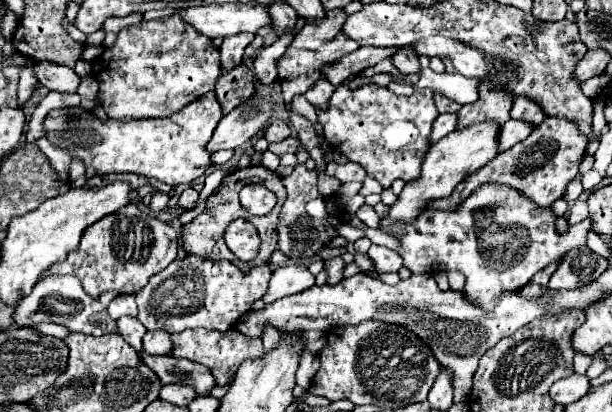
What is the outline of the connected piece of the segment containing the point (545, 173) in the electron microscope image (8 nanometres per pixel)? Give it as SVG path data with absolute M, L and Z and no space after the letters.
M547 116L537 130L533 130L523 142L515 144L513 148L497 154L491 162L487 162L487 170L477 170L470 174L463 182L457 185L455 192L445 200L435 200L429 204L429 208L435 210L455 210L455 206L465 200L481 182L499 182L509 184L513 188L519 188L529 198L533 198L535 204L541 208L551 206L557 198L565 194L567 184L577 176L579 164L585 156L589 138L579 132L579 126L575 120L569 118L553 118Z

